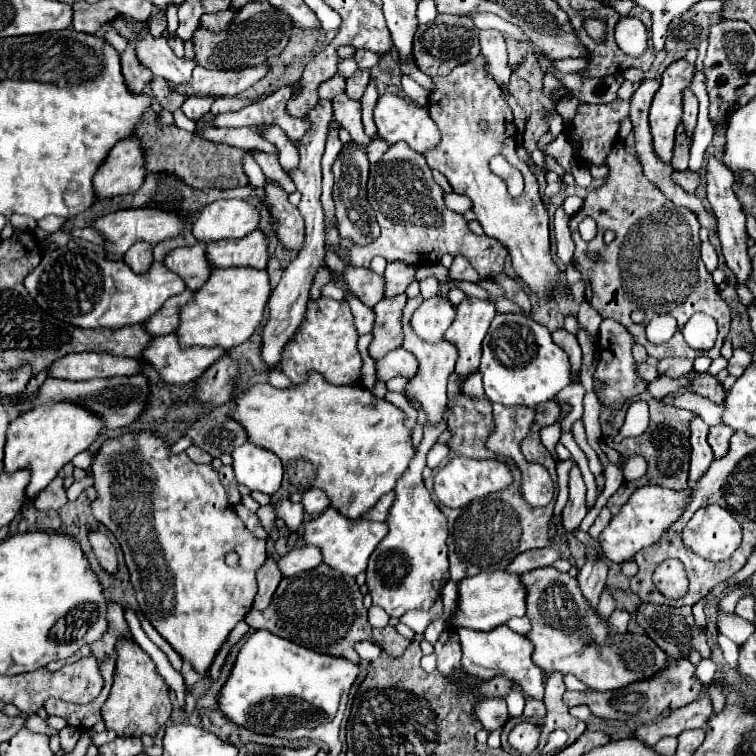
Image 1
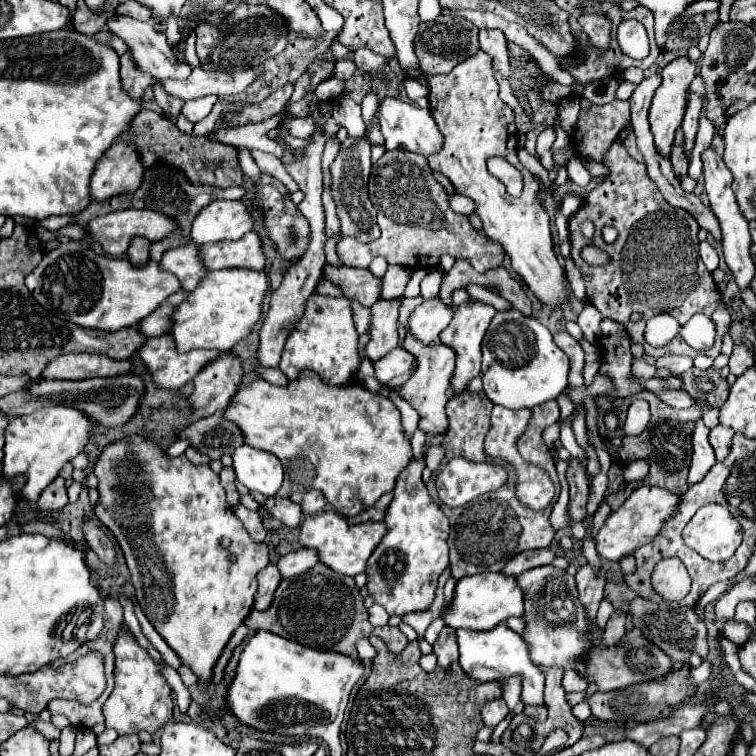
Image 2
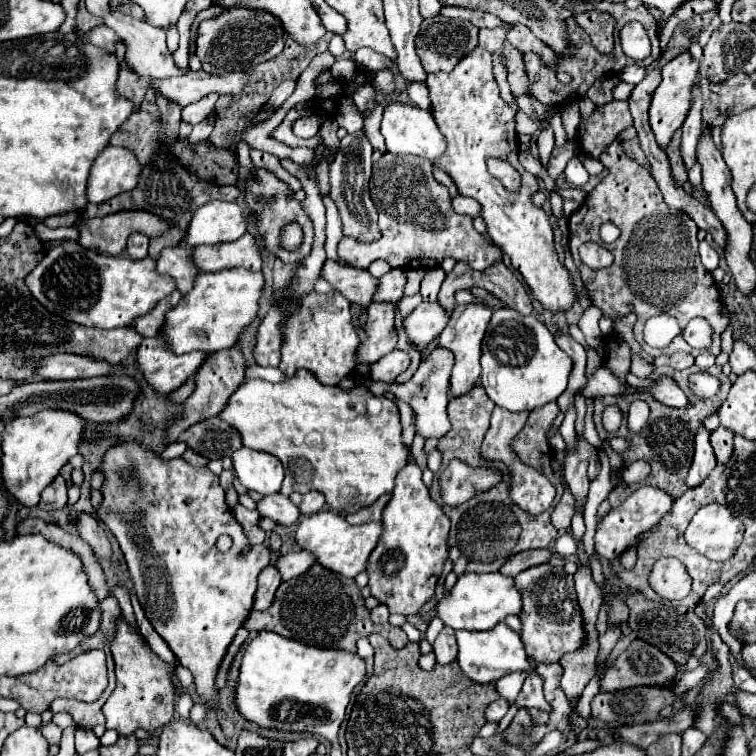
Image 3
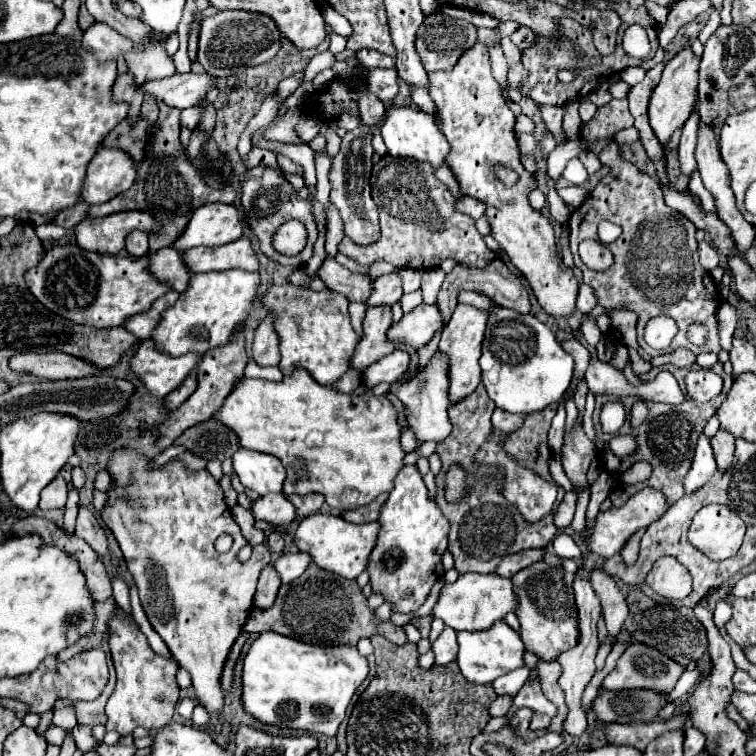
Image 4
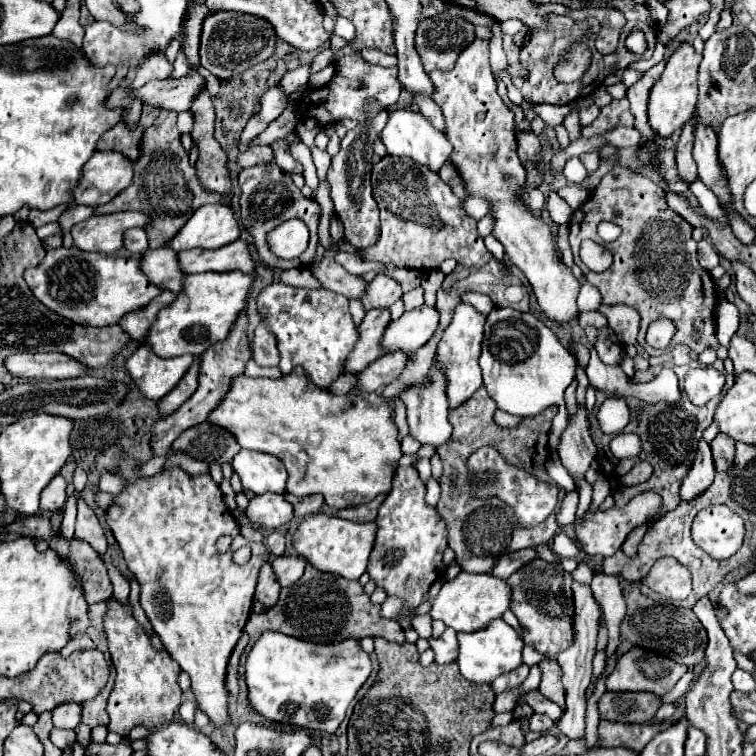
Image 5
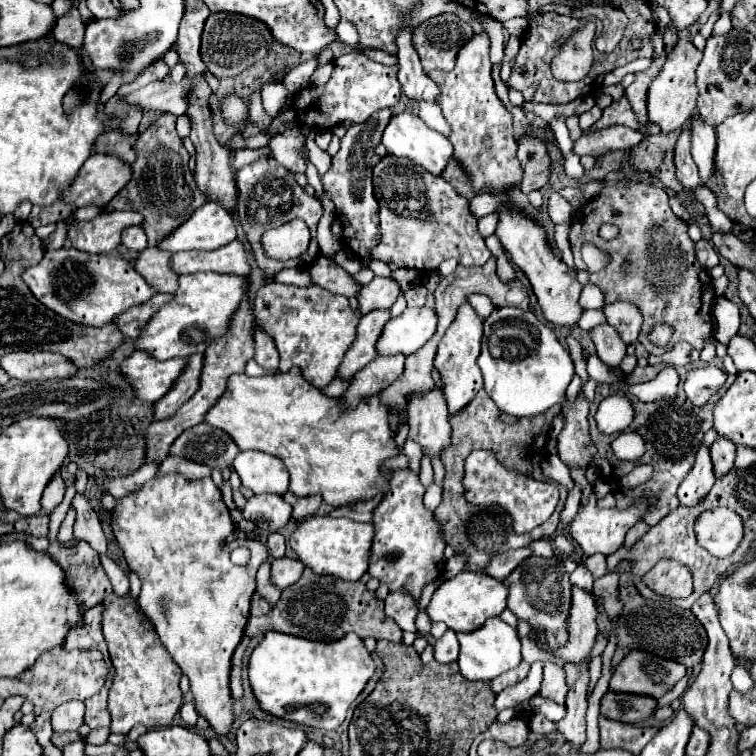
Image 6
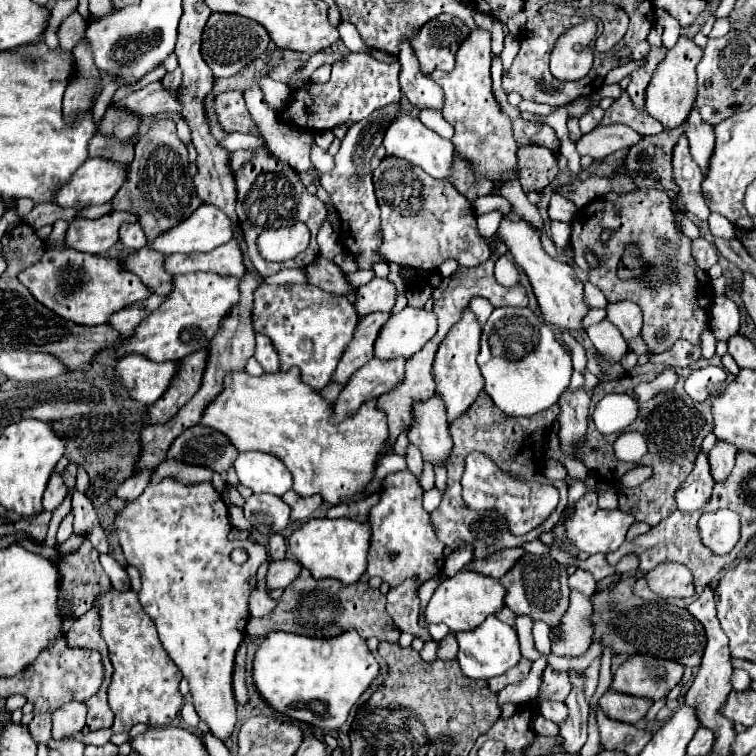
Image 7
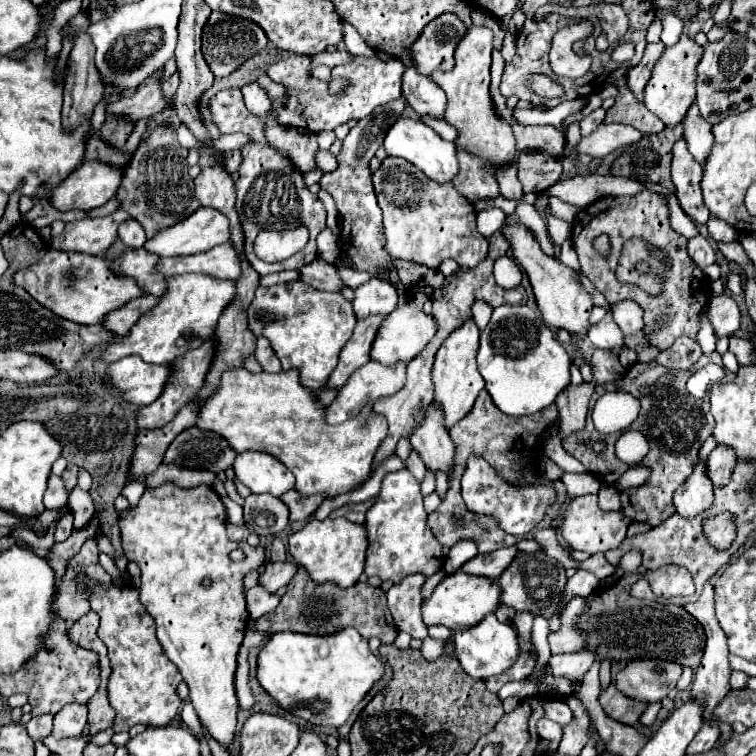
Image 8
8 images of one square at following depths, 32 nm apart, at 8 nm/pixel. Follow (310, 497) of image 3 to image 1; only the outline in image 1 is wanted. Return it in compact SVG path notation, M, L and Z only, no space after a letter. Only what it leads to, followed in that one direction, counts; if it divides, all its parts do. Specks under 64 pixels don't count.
M314 488L314 490L308 490L308 492L300 494L300 504L304 506L304 512L312 516L312 514L324 512L330 506L330 500L328 500L324 490Z

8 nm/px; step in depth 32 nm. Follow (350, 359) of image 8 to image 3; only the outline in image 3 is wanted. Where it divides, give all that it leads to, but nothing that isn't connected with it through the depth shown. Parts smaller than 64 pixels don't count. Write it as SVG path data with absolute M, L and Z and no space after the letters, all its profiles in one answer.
M370 304L366 314L366 340L358 346L356 364L374 364L382 356L390 354L396 348L396 334L394 334L394 304Z

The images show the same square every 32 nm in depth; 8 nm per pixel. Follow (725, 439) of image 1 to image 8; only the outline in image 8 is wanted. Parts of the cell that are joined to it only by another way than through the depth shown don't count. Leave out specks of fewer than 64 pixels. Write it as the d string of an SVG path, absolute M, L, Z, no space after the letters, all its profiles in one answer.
M716 446L706 462L706 474L710 478L710 482L714 484L714 488L722 488L730 482L732 470L736 466L736 456L732 456L732 452L728 452L728 448L720 448Z

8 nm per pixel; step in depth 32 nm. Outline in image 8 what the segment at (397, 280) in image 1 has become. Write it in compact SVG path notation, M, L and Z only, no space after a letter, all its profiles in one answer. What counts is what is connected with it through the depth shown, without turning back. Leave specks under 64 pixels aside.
M370 278L368 282L360 284L354 290L354 300L352 308L358 320L372 316L372 314L388 314L396 308L398 304L398 292L394 290L392 284L380 278Z

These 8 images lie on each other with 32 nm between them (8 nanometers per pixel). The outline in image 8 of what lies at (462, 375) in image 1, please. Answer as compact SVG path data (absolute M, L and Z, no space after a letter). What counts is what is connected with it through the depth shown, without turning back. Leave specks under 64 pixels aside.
M470 320L468 324L460 326L456 332L452 332L452 336L448 336L448 340L444 340L440 350L436 352L436 362L432 368L432 380L436 386L434 404L436 404L436 408L442 410L446 428L452 428L472 410L478 392L484 388L484 378L480 376L480 372L476 368L478 336L480 336L480 332L478 332L474 320Z

